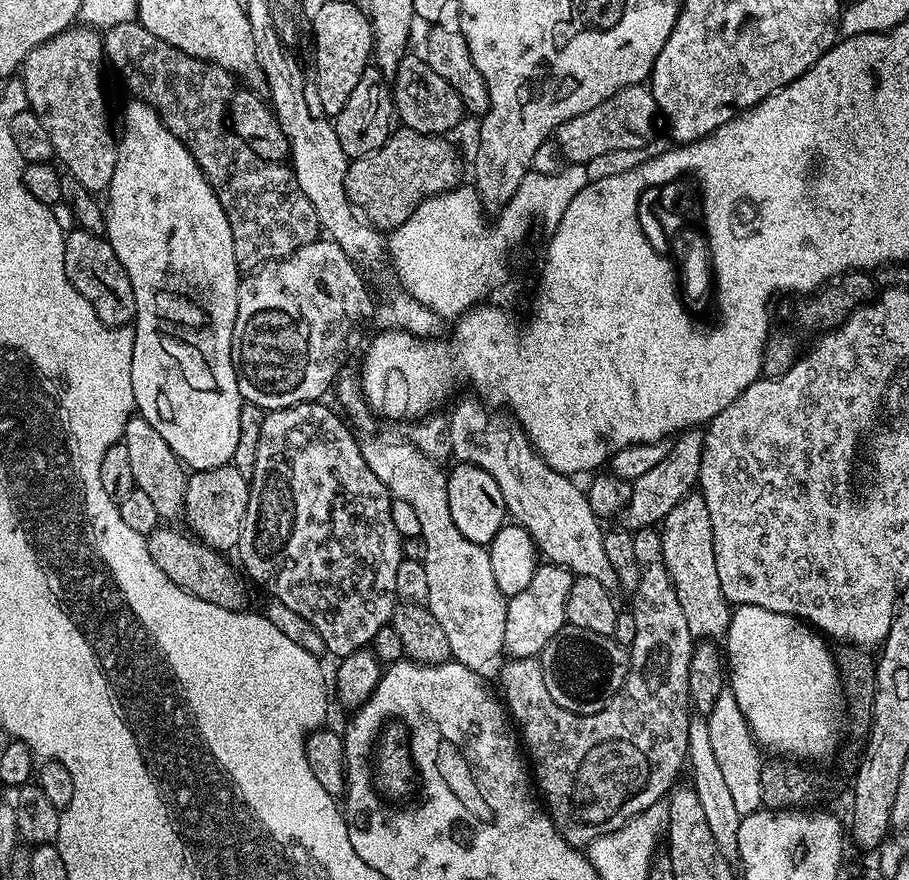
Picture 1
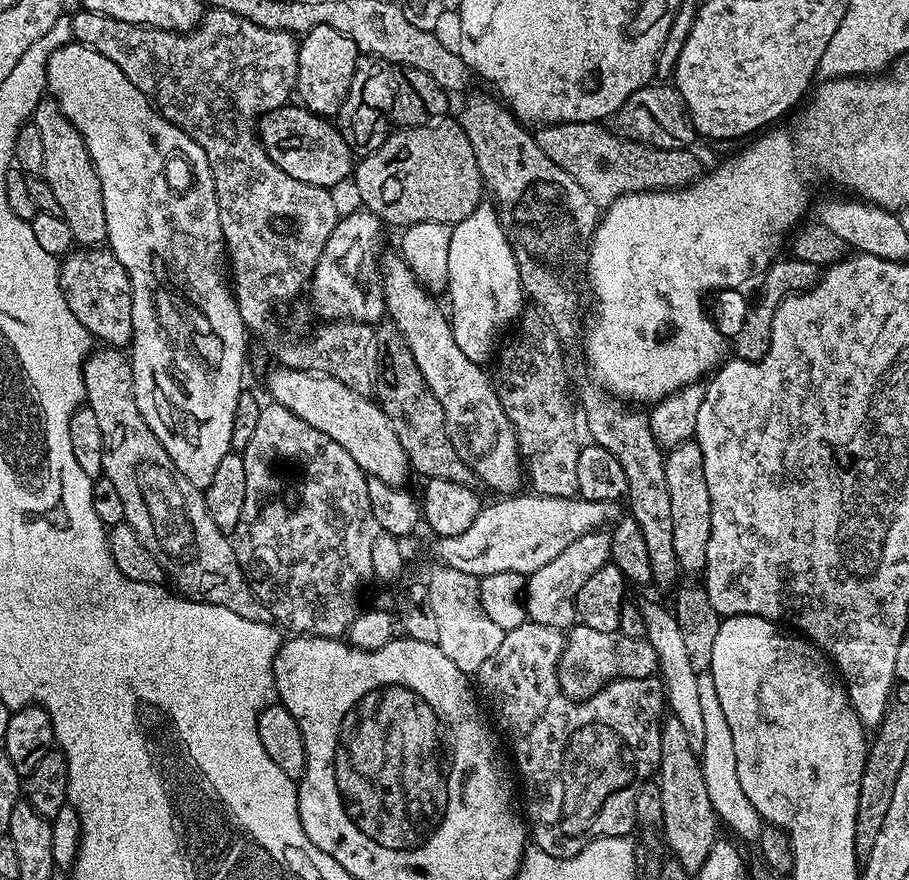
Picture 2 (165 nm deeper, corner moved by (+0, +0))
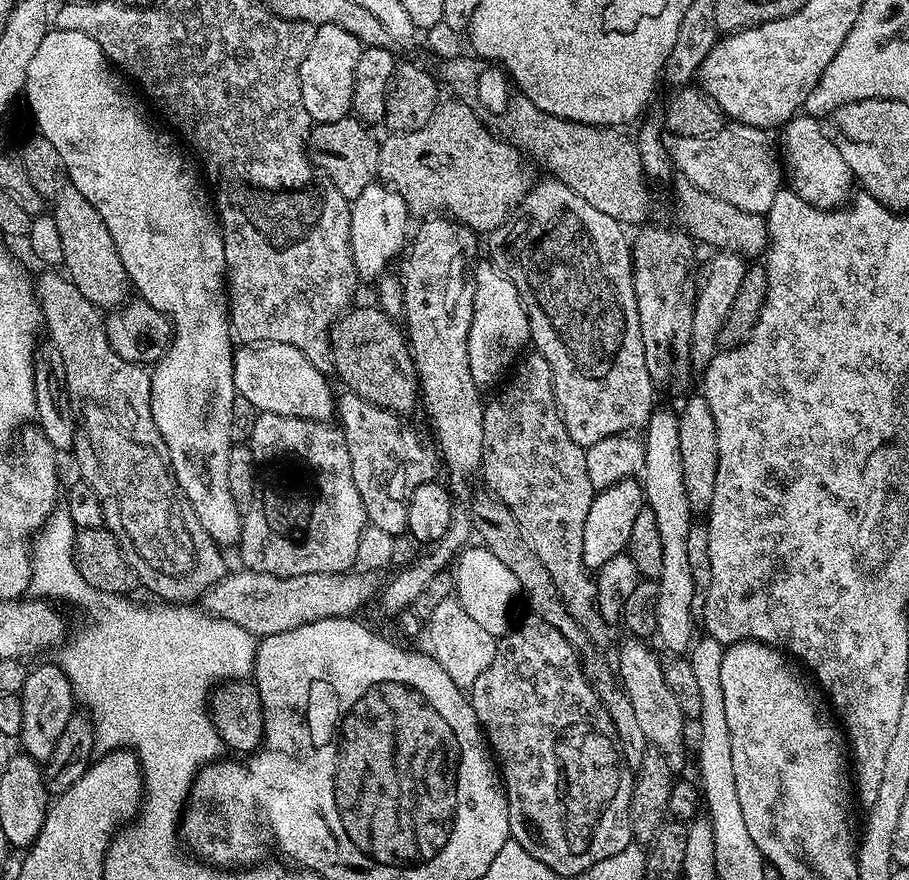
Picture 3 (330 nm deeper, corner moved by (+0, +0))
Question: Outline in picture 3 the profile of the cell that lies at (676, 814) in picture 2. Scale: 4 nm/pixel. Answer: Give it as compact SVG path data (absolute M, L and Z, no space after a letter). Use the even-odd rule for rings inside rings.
M627 638L620 644L620 668L618 664L618 679L620 687L624 689L624 693L630 698L630 702L634 702L634 715L638 726L642 726L642 734L646 734L649 745L660 751L668 758L669 766L673 770L679 770L684 764L684 723L686 717L682 706L678 702L678 698L674 698L674 690L670 690L670 686L666 686L666 678L664 677L664 668L661 657L656 657L650 649L647 648L645 641L640 638Z

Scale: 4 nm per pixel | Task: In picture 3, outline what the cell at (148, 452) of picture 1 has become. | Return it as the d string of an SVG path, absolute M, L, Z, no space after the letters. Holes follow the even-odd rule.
M44 270L39 277L34 280L36 289L36 299L40 301L40 315L42 317L43 327L48 328L47 339L58 350L58 354L62 354L62 366L66 366L66 386L68 387L68 397L72 403L72 413L76 416L76 440L72 443L71 451L76 452L76 468L80 471L79 479L83 483L89 484L94 490L94 494L98 494L98 502L102 502L102 514L104 515L104 527L114 534L114 538L124 549L124 557L132 571L136 573L136 579L141 585L145 584L152 592L157 592L159 599L164 602L196 602L203 597L208 591L208 587L217 584L218 581L226 574L224 568L224 556L221 547L215 540L210 538L210 534L206 534L206 530L202 530L202 526L198 522L198 518L194 514L194 510L188 507L185 499L180 494L179 488L176 486L176 477L173 476L171 467L168 463L168 447L162 442L162 438L158 434L158 426L154 426L154 414L150 410L150 382L152 381L149 369L147 367L131 364L126 362L126 358L118 358L118 354L114 354L114 350L110 346L110 342L106 338L106 330L104 329L104 316L101 309L94 307L90 302L86 302L86 298L82 298L82 293L78 291L78 286L74 286L74 282L69 280L67 275L60 270Z

